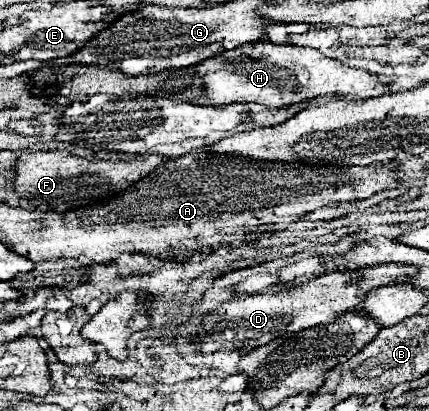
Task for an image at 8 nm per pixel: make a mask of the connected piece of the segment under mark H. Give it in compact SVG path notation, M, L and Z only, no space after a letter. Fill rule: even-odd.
M259 42L259 46L239 46L235 50L229 50L227 54L201 62L191 70L195 70L203 78L205 82L203 96L207 98L209 104L215 106L225 106L235 102L239 104L257 102L269 108L283 108L325 94L337 94L349 100L365 100L387 94L387 84L379 82L375 74L367 70L349 68L339 60L323 56L319 50L291 46L291 44L279 46L271 42Z

